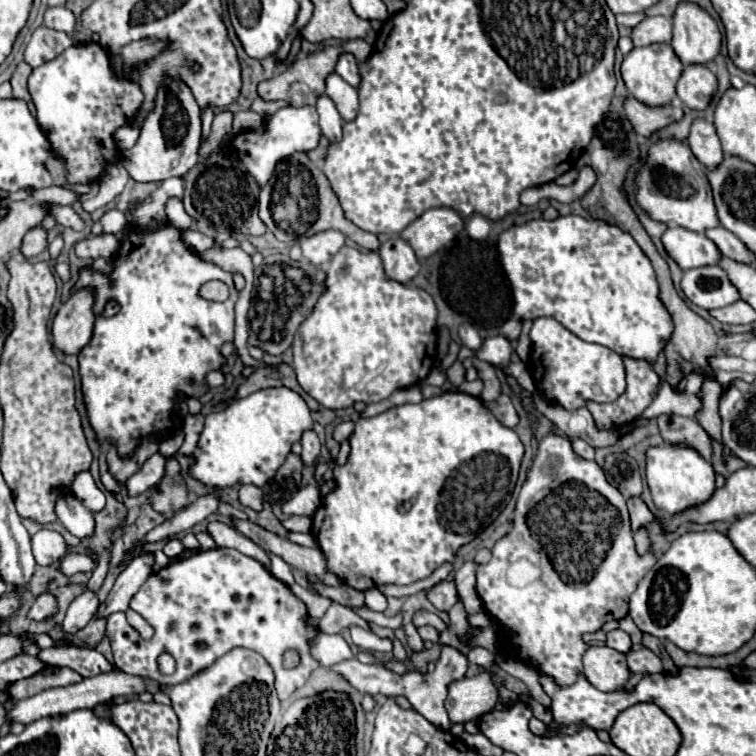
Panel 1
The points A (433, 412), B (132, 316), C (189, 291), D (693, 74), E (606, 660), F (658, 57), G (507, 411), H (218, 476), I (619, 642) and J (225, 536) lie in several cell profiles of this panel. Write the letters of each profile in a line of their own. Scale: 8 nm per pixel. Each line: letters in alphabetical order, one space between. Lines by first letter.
A
B C
D
E
F
G
H
I
J

